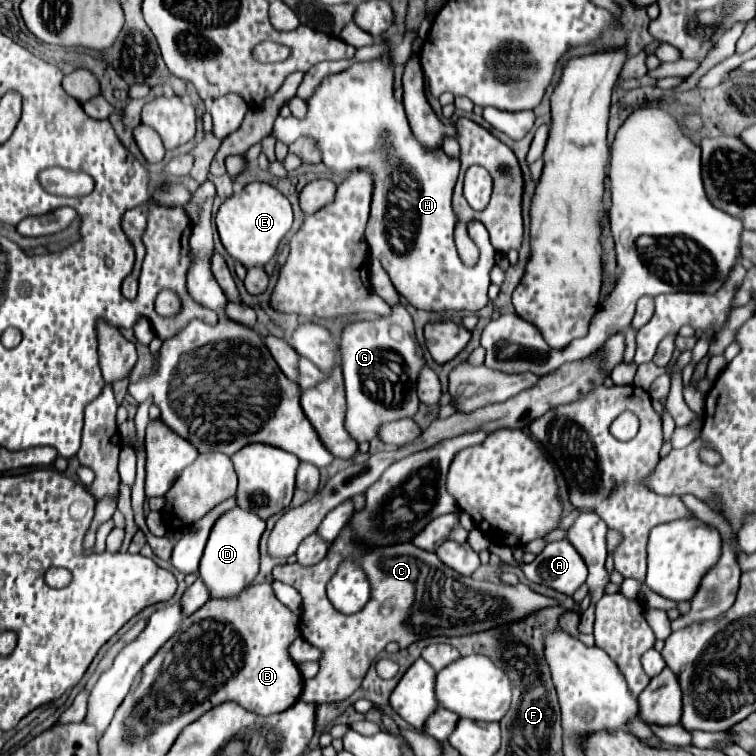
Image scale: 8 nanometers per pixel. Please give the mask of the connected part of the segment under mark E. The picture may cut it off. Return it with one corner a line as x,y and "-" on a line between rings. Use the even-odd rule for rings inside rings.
250,182
244,186
240,194
230,196
220,206
216,214
216,226
226,252
234,260
244,264
246,268
264,266
274,258
280,240
292,226
292,206
288,198
282,192
278,192
274,186
262,182

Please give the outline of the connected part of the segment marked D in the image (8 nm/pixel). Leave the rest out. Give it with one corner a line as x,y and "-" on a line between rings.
240,506
228,510
224,516
216,520
216,524
212,526
204,556
200,560
200,576
208,586
212,598
232,598
240,594
258,574
258,566
260,566
258,542
264,528
266,528
266,522
262,518
258,518
256,514

